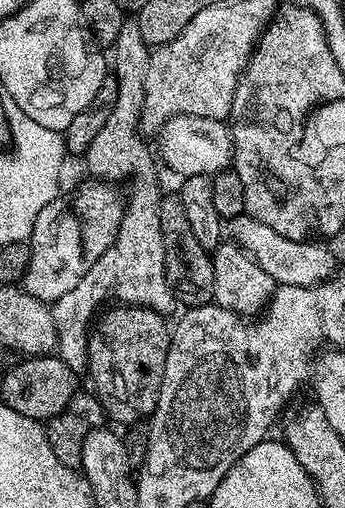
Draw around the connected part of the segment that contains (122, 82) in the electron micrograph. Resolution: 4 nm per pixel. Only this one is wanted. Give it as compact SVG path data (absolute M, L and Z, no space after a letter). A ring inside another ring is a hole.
M124 20L113 52L113 80L117 87L117 99L105 127L101 127L97 139L89 143L85 160L87 169L91 172L88 174L92 178L119 183L122 177L131 177L131 194L126 194L121 227L113 243L104 251L101 259L97 259L97 263L93 263L93 267L85 271L81 283L77 283L73 291L61 295L61 299L51 305L53 327L57 327L57 355L76 371L86 370L87 367L87 338L97 317L95 309L102 310L108 303L143 305L167 315L177 305L175 292L171 290L165 271L165 243L159 206L161 192L159 193L159 181L155 178L156 158L153 153L151 158L141 132L145 75L149 71L151 49L145 39L141 39L138 20Z

